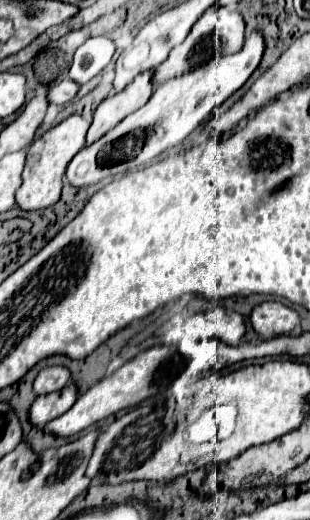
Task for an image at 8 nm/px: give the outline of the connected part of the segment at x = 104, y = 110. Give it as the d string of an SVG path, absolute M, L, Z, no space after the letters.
M154 71L140 73L132 83L128 83L120 93L106 97L94 111L92 125L86 133L86 143L96 141L106 131L110 131L118 121L122 121L132 111L140 109L152 95L152 75Z

